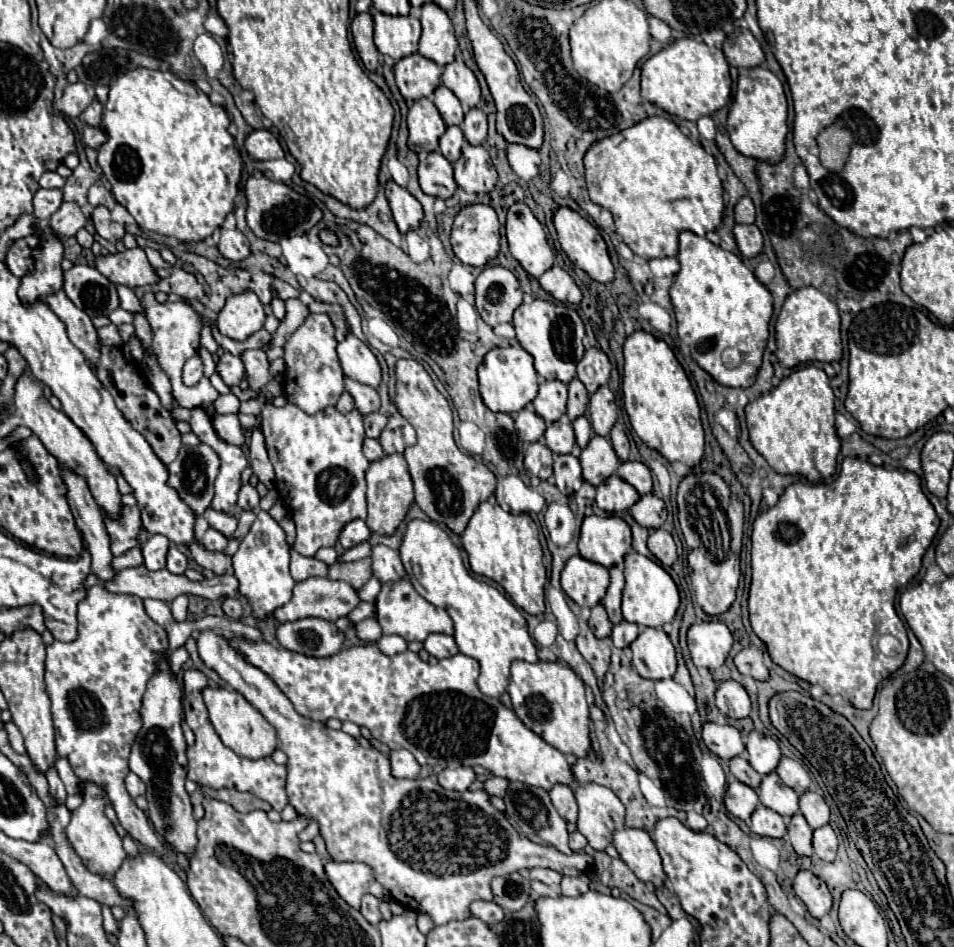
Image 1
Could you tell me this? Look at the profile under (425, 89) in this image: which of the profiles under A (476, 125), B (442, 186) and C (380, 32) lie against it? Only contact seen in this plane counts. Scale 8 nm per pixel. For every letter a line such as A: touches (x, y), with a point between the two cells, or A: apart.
A: apart
B: apart
C: touches (406, 55)

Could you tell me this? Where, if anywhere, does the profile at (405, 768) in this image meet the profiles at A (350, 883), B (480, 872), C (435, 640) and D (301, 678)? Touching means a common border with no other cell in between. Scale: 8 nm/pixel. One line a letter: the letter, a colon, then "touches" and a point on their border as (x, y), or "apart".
A: apart
B: touches (400, 777)
C: apart
D: touches (411, 753)

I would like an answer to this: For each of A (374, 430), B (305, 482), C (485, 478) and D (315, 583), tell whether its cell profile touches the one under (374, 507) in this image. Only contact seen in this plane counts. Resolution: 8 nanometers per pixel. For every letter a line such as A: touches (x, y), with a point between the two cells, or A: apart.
A: apart
B: touches (366, 491)
C: touches (410, 476)
D: apart

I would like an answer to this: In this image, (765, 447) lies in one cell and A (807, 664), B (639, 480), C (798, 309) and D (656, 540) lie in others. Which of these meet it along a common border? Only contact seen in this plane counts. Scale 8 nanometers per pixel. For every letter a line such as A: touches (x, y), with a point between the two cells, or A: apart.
A: touches (812, 482)
B: apart
C: touches (811, 363)
D: apart

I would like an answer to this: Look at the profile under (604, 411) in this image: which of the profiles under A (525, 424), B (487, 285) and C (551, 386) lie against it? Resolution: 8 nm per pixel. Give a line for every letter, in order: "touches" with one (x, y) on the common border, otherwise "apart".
A: apart
B: apart
C: apart

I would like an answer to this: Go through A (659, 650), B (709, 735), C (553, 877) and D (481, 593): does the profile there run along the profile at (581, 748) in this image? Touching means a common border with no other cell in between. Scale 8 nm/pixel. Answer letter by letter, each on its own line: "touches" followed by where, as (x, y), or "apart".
A: apart
B: apart
C: apart
D: touches (511, 666)

